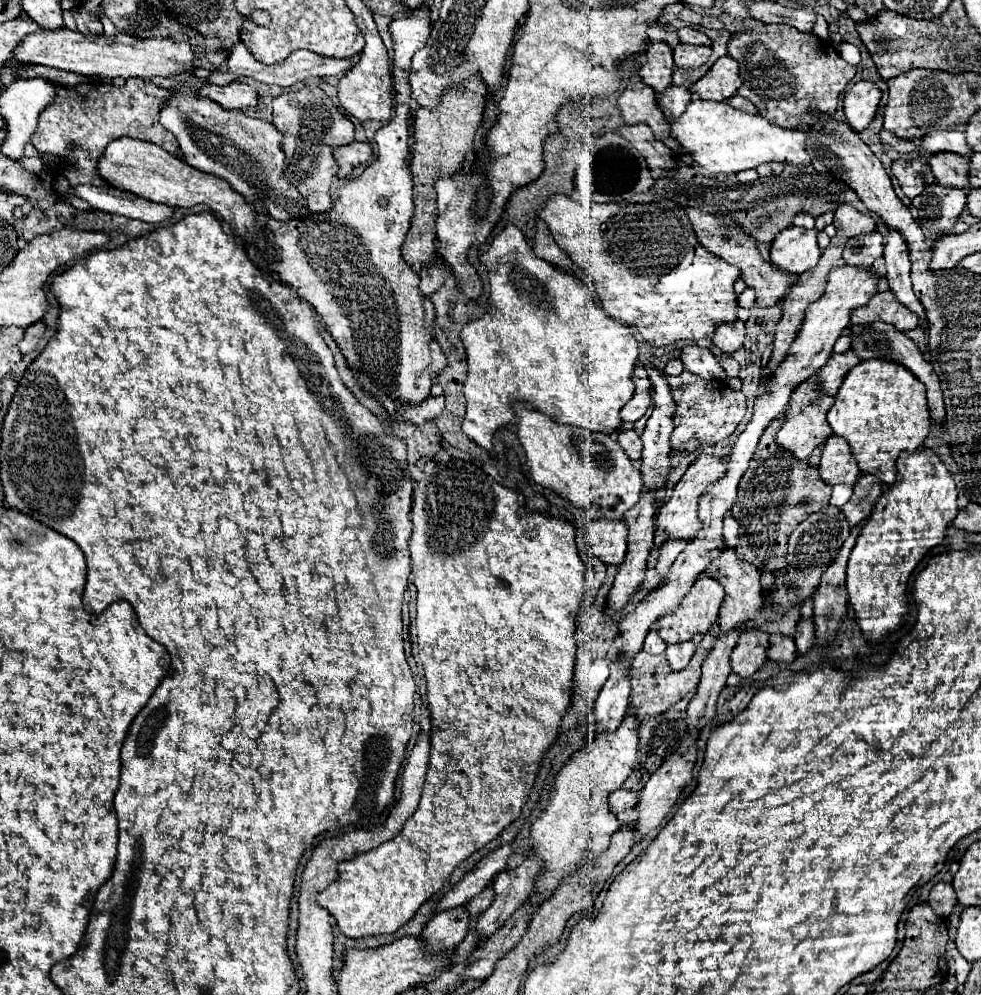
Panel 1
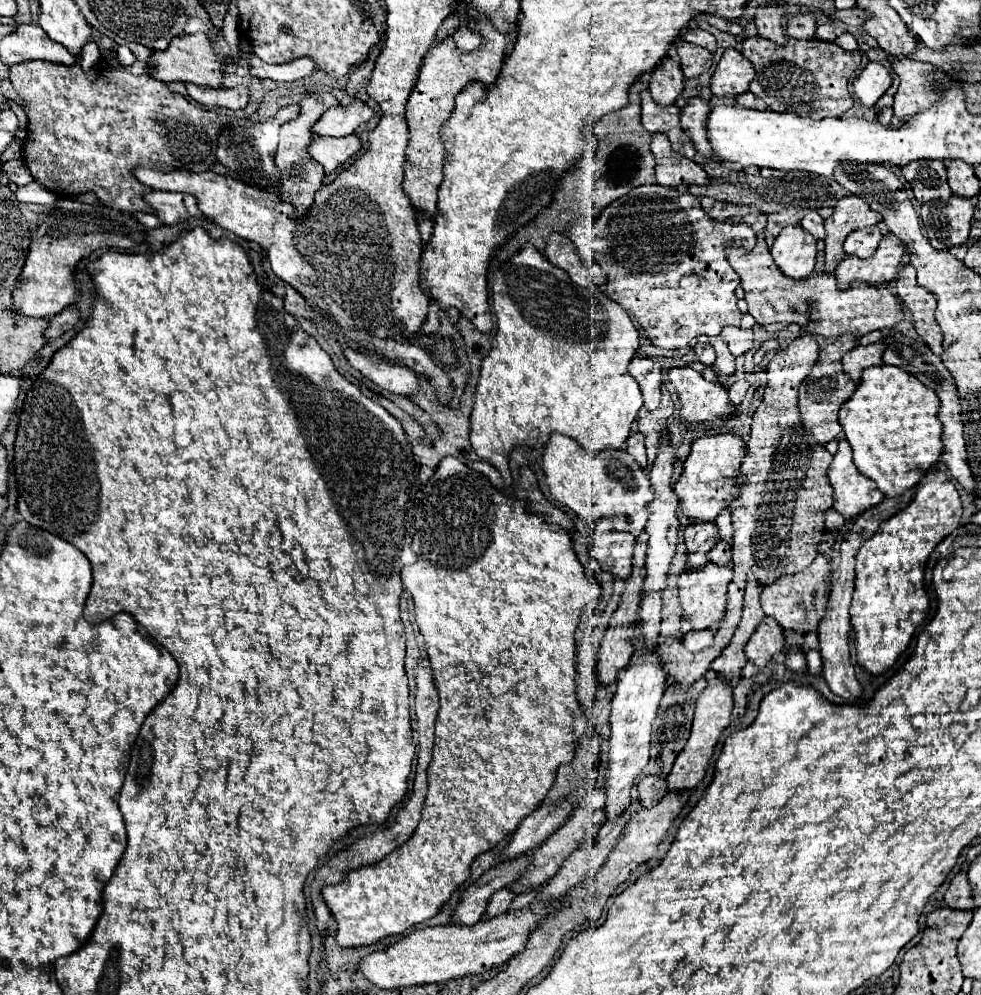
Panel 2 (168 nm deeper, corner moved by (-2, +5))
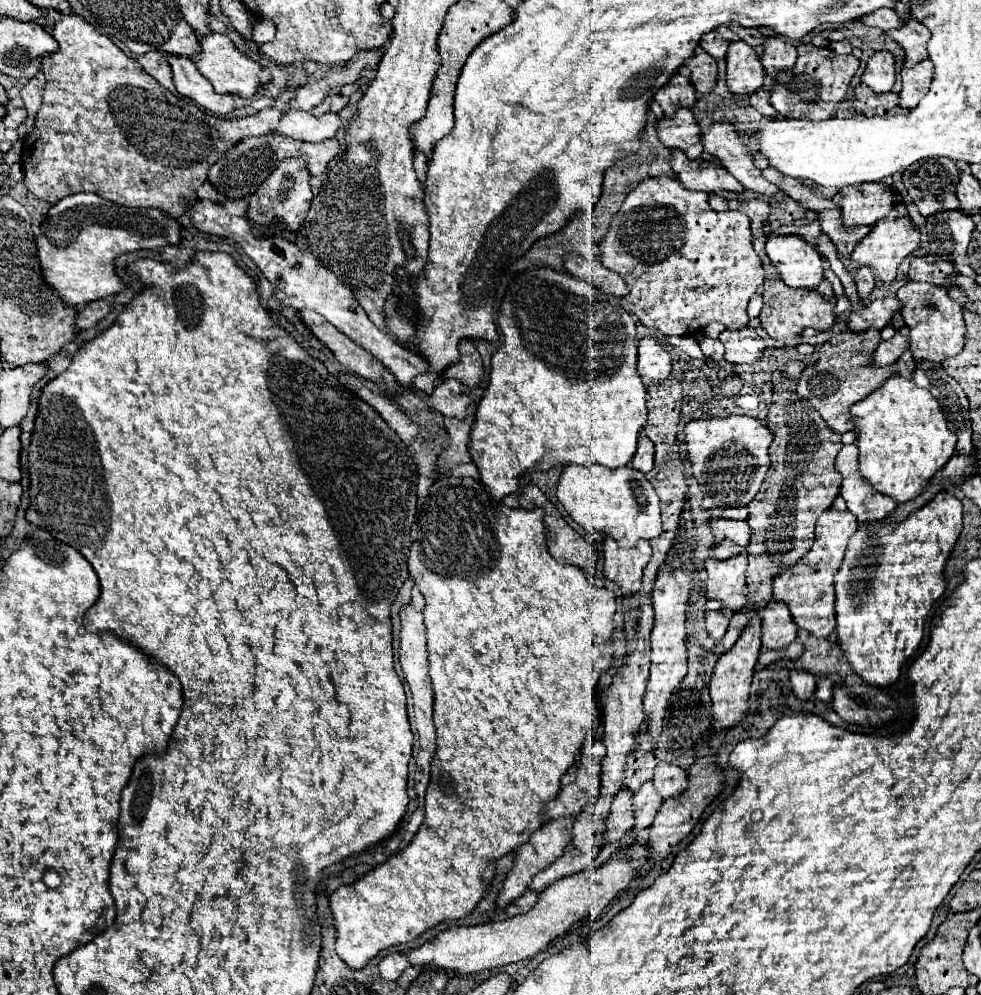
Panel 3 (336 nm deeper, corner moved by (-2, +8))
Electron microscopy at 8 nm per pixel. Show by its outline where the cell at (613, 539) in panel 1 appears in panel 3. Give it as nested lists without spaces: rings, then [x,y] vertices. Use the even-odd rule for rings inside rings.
[[[614,538],[604,540],[604,576],[616,582],[624,594],[636,594],[642,588],[642,572],[650,562],[650,542],[640,540],[636,548],[620,548]]]

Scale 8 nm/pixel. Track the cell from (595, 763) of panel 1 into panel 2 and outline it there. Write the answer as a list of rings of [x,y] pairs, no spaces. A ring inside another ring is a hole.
[[[638,653],[632,657],[630,665],[618,673],[618,689],[612,697],[610,711],[610,749],[608,749],[608,767],[604,779],[604,815],[606,821],[616,819],[626,813],[630,807],[630,791],[636,785],[638,775],[644,771],[650,757],[650,739],[652,739],[652,721],[656,717],[656,709],[666,689],[666,675],[660,669],[658,655],[640,657]]]

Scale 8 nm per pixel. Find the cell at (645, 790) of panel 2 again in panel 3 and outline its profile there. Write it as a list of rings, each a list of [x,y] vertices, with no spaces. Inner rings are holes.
[[[658,764],[654,770],[654,786],[662,794],[662,798],[674,798],[680,796],[686,790],[686,770],[674,764]]]

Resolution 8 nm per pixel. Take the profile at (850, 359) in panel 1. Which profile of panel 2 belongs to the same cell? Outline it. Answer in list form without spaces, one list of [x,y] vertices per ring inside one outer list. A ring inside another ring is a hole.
[[[874,343],[874,345],[856,345],[854,349],[850,349],[844,357],[842,357],[842,367],[844,373],[858,381],[862,369],[872,367],[872,365],[882,365],[882,351],[886,347],[882,343]]]

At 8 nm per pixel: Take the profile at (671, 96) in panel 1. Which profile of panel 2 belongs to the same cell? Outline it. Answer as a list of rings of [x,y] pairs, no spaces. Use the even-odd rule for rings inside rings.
[[[690,97],[686,101],[686,105],[680,109],[680,125],[682,125],[684,133],[690,137],[690,141],[694,143],[696,151],[700,151],[706,157],[714,157],[710,151],[710,145],[706,141],[706,131],[704,131],[708,111],[710,111],[710,107],[706,101],[702,101],[700,97]]]

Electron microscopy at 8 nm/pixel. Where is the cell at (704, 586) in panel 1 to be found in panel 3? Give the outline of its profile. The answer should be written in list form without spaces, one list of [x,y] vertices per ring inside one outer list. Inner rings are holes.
[[[746,552],[728,560],[706,560],[706,588],[710,600],[720,600],[724,610],[736,612],[746,604]]]

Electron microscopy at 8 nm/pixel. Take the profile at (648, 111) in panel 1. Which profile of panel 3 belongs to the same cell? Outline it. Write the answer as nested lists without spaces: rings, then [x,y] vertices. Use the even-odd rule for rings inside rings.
[[[678,108],[674,118],[662,118],[658,122],[658,138],[666,148],[682,150],[690,160],[698,160],[702,154],[702,134],[688,108]]]

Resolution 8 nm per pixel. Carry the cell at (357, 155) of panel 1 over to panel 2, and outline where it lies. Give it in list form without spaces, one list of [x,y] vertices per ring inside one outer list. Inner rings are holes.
[[[346,135],[346,137],[318,137],[308,151],[330,175],[342,163],[354,157],[360,149],[362,149],[362,141],[356,135]]]

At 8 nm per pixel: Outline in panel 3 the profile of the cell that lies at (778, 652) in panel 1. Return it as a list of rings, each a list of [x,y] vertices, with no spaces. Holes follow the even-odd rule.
[[[792,670],[790,672],[790,684],[792,684],[792,692],[796,694],[798,700],[810,700],[810,698],[814,698],[816,678],[810,672]]]

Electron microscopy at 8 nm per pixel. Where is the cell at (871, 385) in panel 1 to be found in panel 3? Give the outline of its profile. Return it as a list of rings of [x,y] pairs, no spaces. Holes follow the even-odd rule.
[[[898,374],[888,378],[888,382],[872,392],[868,398],[852,406],[852,420],[856,422],[856,446],[860,450],[860,472],[864,478],[882,494],[890,496],[896,502],[908,502],[926,490],[930,480],[946,462],[954,456],[956,434],[948,428],[944,412],[938,400],[926,388],[918,388],[912,380],[906,380]]]

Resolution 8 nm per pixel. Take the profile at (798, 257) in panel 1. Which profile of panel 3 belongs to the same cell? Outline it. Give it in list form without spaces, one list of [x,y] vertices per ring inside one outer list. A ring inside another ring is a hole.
[[[768,236],[766,252],[784,284],[790,288],[816,290],[824,280],[818,250],[800,236]]]

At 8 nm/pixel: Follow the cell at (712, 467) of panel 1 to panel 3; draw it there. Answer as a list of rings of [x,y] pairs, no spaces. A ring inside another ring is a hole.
[[[726,416],[726,418],[700,418],[684,428],[686,448],[692,462],[692,472],[704,490],[702,508],[738,508],[748,506],[758,494],[762,480],[770,468],[768,448],[774,440],[764,420],[752,416]]]

